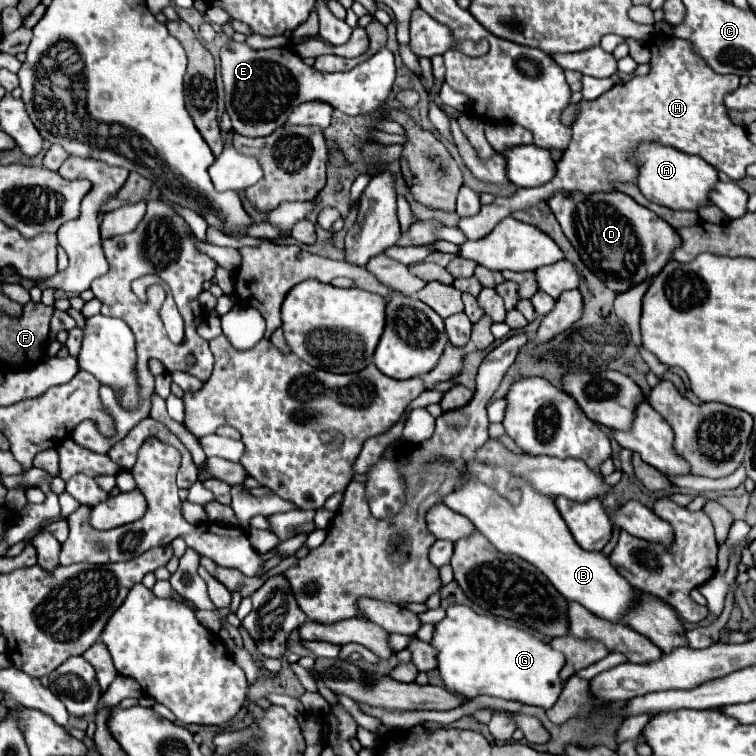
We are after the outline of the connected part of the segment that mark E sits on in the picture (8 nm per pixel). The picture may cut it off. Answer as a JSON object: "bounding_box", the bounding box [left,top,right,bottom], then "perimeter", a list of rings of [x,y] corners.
{"bounding_box":[221,40,395,138],"perimeter":[[[229,40],[221,48],[221,72],[225,84],[225,110],[233,122],[233,132],[249,138],[269,136],[275,128],[283,126],[289,112],[303,102],[325,102],[345,114],[371,114],[379,110],[393,86],[395,64],[393,54],[381,48],[369,60],[349,72],[323,74],[307,66],[289,48],[251,50],[247,44]]]}

